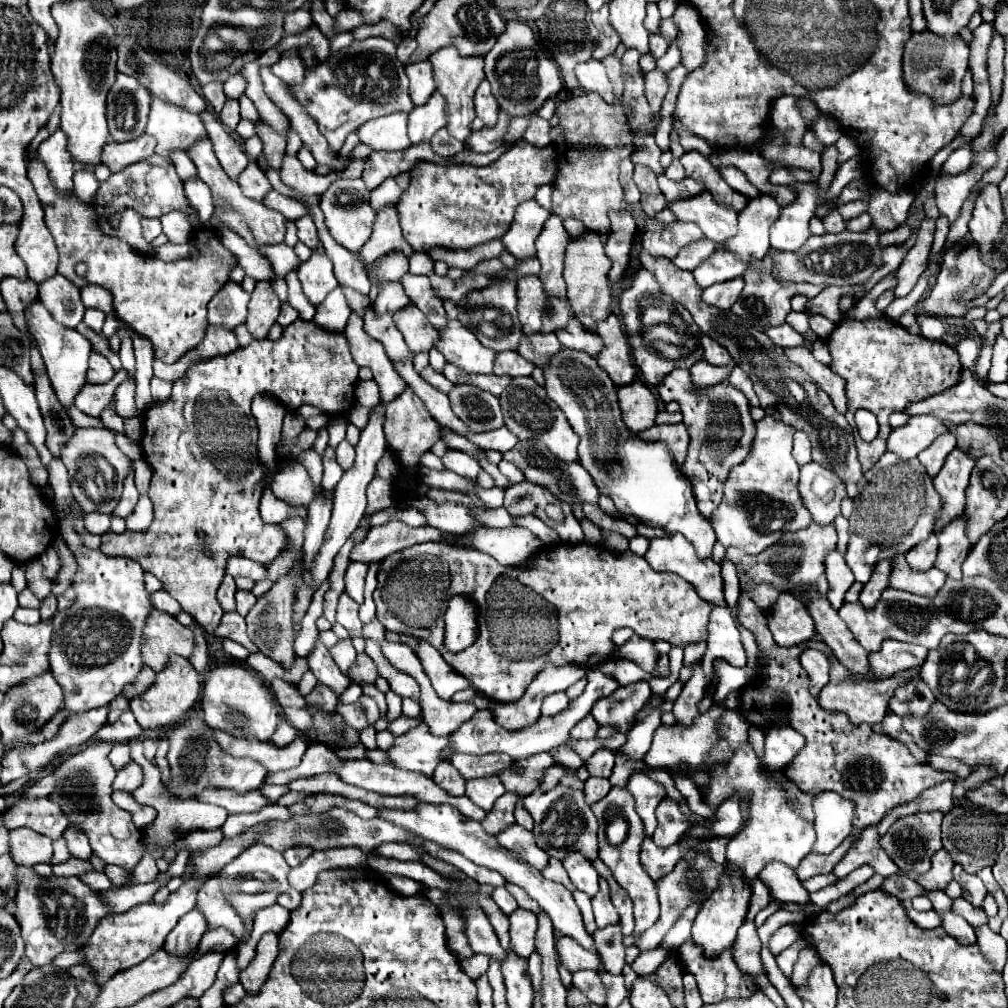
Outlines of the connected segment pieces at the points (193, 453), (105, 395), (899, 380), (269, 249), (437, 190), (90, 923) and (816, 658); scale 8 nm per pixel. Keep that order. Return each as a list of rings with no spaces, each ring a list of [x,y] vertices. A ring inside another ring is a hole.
[[[295,320],[283,330],[281,340],[253,340],[245,348],[237,348],[225,358],[209,358],[195,362],[181,380],[173,382],[173,394],[165,402],[155,402],[145,412],[141,448],[145,462],[151,466],[153,478],[149,486],[149,498],[155,508],[155,518],[145,532],[123,534],[105,534],[101,552],[107,556],[121,556],[141,564],[145,572],[151,572],[163,582],[163,588],[181,604],[181,608],[193,616],[193,620],[209,634],[215,632],[223,616],[221,606],[217,604],[215,592],[225,574],[225,562],[229,556],[245,556],[267,566],[279,552],[285,548],[285,534],[277,524],[265,524],[259,518],[257,504],[261,498],[261,488],[265,486],[265,468],[255,464],[259,460],[249,460],[245,468],[229,468],[221,460],[221,450],[205,450],[205,432],[227,432],[233,422],[255,424],[251,414],[251,400],[255,394],[269,394],[279,398],[289,410],[297,410],[303,404],[313,404],[321,412],[335,416],[349,410],[354,402],[354,388],[358,380],[359,366],[353,362],[349,352],[349,342],[343,332],[327,330],[315,322]],[[197,532],[207,534],[207,546],[201,544]]]
[[[119,370],[115,373],[115,376],[105,384],[85,384],[85,386],[81,388],[81,392],[75,396],[75,406],[77,406],[81,412],[85,412],[87,416],[99,418],[101,412],[105,410],[105,406],[109,404],[109,400],[112,399],[112,395],[117,386],[128,378],[129,376],[125,374],[125,370]]]
[[[843,318],[827,338],[831,364],[835,374],[845,380],[847,392],[847,422],[855,428],[853,414],[859,408],[873,412],[879,420],[879,434],[873,442],[865,442],[855,432],[855,446],[859,452],[859,462],[863,470],[869,470],[885,452],[885,442],[891,432],[889,414],[901,412],[911,402],[923,400],[925,396],[935,396],[955,386],[961,376],[959,354],[953,346],[937,340],[927,340],[923,336],[909,334],[901,324],[879,318],[879,320],[849,320]]]
[[[285,242],[281,244],[267,244],[261,248],[263,256],[267,256],[267,260],[271,262],[273,270],[277,272],[277,276],[285,278],[293,268],[299,266],[299,260],[293,252],[293,248],[289,248]]]
[[[517,140],[511,150],[485,168],[421,162],[411,170],[411,184],[397,204],[403,238],[415,252],[431,248],[469,250],[501,238],[513,222],[515,208],[531,200],[539,186],[553,184],[557,170],[553,146],[537,148],[525,140]]]
[[[21,866],[21,872],[17,872],[17,884],[15,918],[25,940],[25,956],[33,966],[51,964],[53,958],[63,950],[83,950],[99,920],[109,914],[109,906],[101,900],[99,892],[91,892],[89,886],[75,876],[39,878],[33,868]],[[73,918],[77,920],[77,926],[73,926]]]
[[[805,648],[801,652],[801,666],[803,670],[809,674],[811,678],[811,686],[809,692],[813,696],[817,696],[821,692],[821,688],[829,682],[829,658],[815,648]]]

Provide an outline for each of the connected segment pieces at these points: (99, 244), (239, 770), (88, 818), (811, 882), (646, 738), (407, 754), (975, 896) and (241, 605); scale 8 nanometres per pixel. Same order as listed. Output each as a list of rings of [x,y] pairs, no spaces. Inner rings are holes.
[[[35,152],[29,154],[27,178],[31,180],[35,192],[41,200],[41,206],[45,210],[47,228],[51,230],[51,234],[55,238],[55,244],[57,244],[57,250],[59,250],[59,268],[57,268],[57,272],[63,274],[65,278],[69,278],[77,288],[83,288],[87,284],[97,284],[97,286],[103,286],[105,290],[109,290],[113,294],[113,308],[115,308],[117,318],[123,320],[127,326],[131,326],[131,330],[135,330],[137,334],[149,338],[153,342],[155,354],[163,362],[175,363],[181,356],[185,356],[187,352],[197,348],[197,344],[203,340],[203,334],[205,334],[205,328],[207,328],[207,304],[217,294],[217,290],[229,280],[229,266],[235,264],[235,260],[229,256],[229,252],[225,250],[221,240],[217,240],[217,232],[205,232],[205,228],[197,230],[195,232],[197,256],[191,256],[189,260],[163,262],[163,260],[157,260],[153,256],[143,258],[143,254],[133,250],[121,238],[105,236],[99,230],[99,226],[97,226],[97,206],[95,206],[93,200],[83,202],[83,200],[77,198],[75,192],[67,194],[67,192],[55,190],[53,182],[49,180],[45,164],[41,160],[37,160],[35,156],[37,156]],[[77,260],[87,264],[85,278],[79,278],[75,274]]]
[[[197,714],[187,716],[181,720],[181,724],[177,724],[177,728],[171,728],[167,760],[171,766],[171,778],[165,788],[175,794],[177,800],[197,798],[207,788],[227,788],[235,792],[249,792],[253,788],[257,790],[267,776],[265,768],[261,768],[255,760],[233,760],[231,756],[225,756],[215,744],[211,728]]]
[[[93,742],[81,752],[69,756],[57,770],[57,788],[51,798],[61,804],[65,814],[69,814],[71,824],[79,824],[89,836],[93,852],[107,864],[117,864],[131,872],[141,858],[141,848],[137,848],[137,826],[131,820],[131,814],[117,808],[111,802],[111,782],[115,778],[115,768],[107,760],[113,744]]]
[[[817,874],[817,876],[809,878],[809,880],[805,880],[803,886],[805,886],[807,892],[817,892],[817,890],[829,886],[829,884],[835,884],[835,882],[837,882],[837,878],[833,874]]]
[[[653,710],[645,720],[641,720],[639,724],[635,724],[629,734],[627,734],[627,742],[625,742],[625,756],[635,758],[635,760],[643,760],[645,752],[649,750],[653,732],[661,726],[661,712]]]
[[[421,720],[407,734],[397,736],[387,756],[397,768],[421,772],[431,776],[437,764],[443,760],[443,750],[449,748],[449,736],[431,734],[429,726]]]
[[[955,864],[953,876],[963,888],[963,898],[969,900],[973,906],[981,906],[981,902],[983,902],[983,898],[987,894],[985,884],[981,882],[981,878],[977,874],[967,874],[961,864]]]
[[[237,590],[237,594],[235,594],[235,598],[237,598],[237,612],[241,614],[241,616],[247,616],[247,612],[253,608],[253,604],[255,604],[255,596],[253,596],[253,592],[247,592],[247,590]]]

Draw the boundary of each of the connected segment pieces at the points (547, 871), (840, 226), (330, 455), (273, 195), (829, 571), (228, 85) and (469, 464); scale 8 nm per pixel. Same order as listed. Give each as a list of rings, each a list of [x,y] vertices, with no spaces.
[[[551,858],[551,860],[549,860],[549,864],[541,870],[541,874],[543,874],[545,878],[549,878],[549,880],[555,880],[555,882],[563,884],[569,892],[573,892],[573,890],[575,890],[573,882],[571,882],[571,880],[569,880],[569,876],[567,876],[567,870],[563,868],[563,862],[561,862],[561,860],[557,860],[557,858]]]
[[[833,208],[825,218],[823,218],[823,222],[825,222],[825,228],[827,228],[827,232],[841,232],[841,230],[845,230],[845,220],[843,220],[843,216],[839,214],[839,210],[837,208]]]
[[[327,446],[325,454],[323,454],[323,466],[325,466],[325,472],[323,472],[321,486],[327,488],[327,490],[333,490],[337,486],[337,482],[341,480],[341,476],[343,476],[343,470],[335,460],[335,448]]]
[[[271,190],[265,198],[263,198],[263,204],[271,210],[277,210],[281,212],[287,220],[297,220],[301,216],[307,214],[307,208],[299,202],[295,202],[295,199],[289,198],[288,196],[279,194],[275,190]]]
[[[835,548],[825,556],[825,576],[829,580],[829,592],[827,592],[827,600],[831,602],[831,606],[837,610],[843,604],[843,594],[851,588],[853,580],[853,572],[847,568],[841,550]]]
[[[235,74],[231,76],[225,84],[223,84],[223,90],[225,90],[225,96],[227,98],[239,98],[243,92],[245,92],[245,80],[241,74]]]
[[[449,450],[441,460],[447,470],[453,470],[469,480],[477,480],[477,474],[481,470],[477,460],[473,460],[471,456],[465,456],[463,452],[457,452],[457,450]]]

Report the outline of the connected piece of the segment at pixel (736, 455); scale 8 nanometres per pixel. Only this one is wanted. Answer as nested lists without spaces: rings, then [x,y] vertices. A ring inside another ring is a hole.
[[[673,370],[669,372],[661,384],[657,386],[659,396],[663,402],[679,402],[683,424],[691,434],[689,452],[681,466],[685,476],[689,476],[697,507],[701,514],[711,516],[713,510],[723,500],[723,484],[727,480],[729,470],[739,464],[741,458],[747,456],[749,444],[753,442],[755,422],[749,416],[749,402],[741,392],[729,388],[727,384],[715,384],[713,388],[695,388],[691,384],[687,370]],[[699,434],[699,440],[695,438]]]

